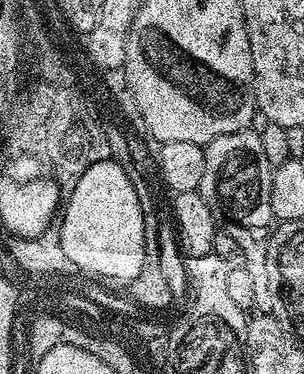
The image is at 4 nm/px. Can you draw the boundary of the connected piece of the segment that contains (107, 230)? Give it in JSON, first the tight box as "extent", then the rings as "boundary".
{"extent":[60,159,145,278],"boundary":[[[109,159],[89,166],[68,196],[71,197],[68,200],[66,197],[61,212],[60,242],[69,261],[83,267],[92,276],[103,271],[106,276],[137,278],[137,274],[141,274],[141,262],[145,262],[145,222],[137,202],[137,190],[133,190],[133,182],[129,182],[129,174],[125,174],[122,163]]]}

